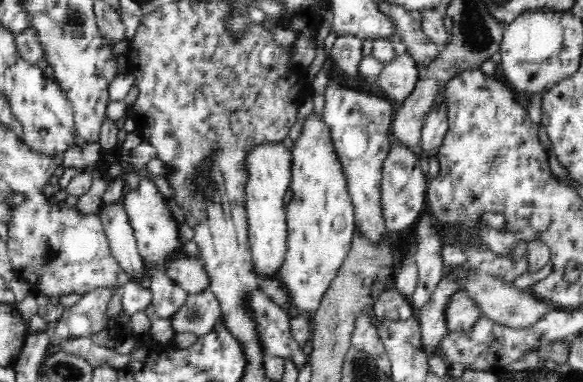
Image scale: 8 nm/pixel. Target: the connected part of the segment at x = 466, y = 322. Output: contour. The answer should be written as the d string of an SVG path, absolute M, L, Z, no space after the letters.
M461 291L449 298L444 313L450 333L468 333L484 316L469 296Z

